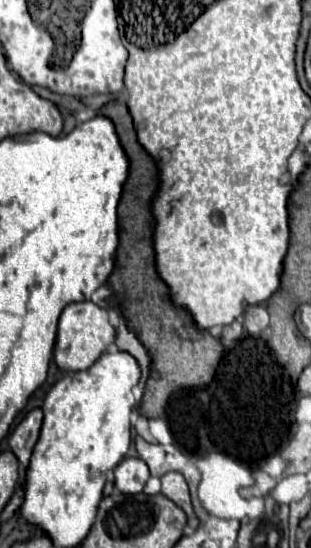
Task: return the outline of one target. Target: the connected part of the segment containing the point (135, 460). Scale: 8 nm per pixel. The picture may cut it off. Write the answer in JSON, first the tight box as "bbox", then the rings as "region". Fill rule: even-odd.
{"bbox":[115,457,149,495],"region":[[[127,457],[115,467],[115,487],[125,495],[137,495],[143,491],[149,479],[149,467],[139,457]]]}

